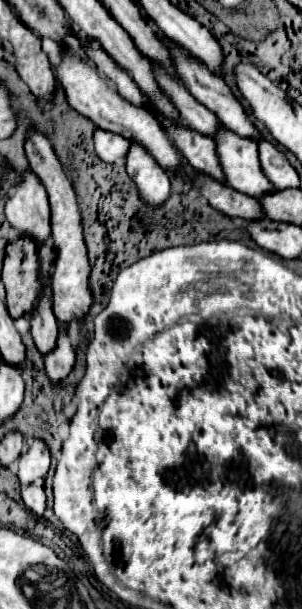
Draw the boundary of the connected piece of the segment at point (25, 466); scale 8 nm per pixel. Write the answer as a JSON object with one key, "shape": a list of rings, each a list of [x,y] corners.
{"shape":[[[32,440],[30,450],[22,454],[22,460],[16,464],[18,478],[22,484],[30,484],[36,478],[46,476],[50,468],[50,448],[46,448],[44,440]]]}

